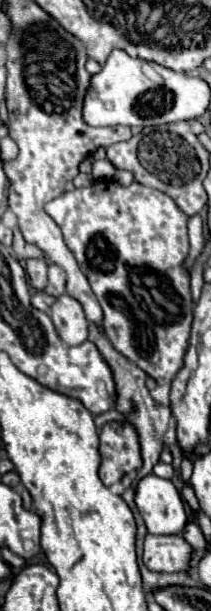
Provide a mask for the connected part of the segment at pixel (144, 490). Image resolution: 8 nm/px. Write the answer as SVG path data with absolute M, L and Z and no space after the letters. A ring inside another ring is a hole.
M145 475L135 489L135 505L153 535L179 535L185 529L183 499L169 479Z

